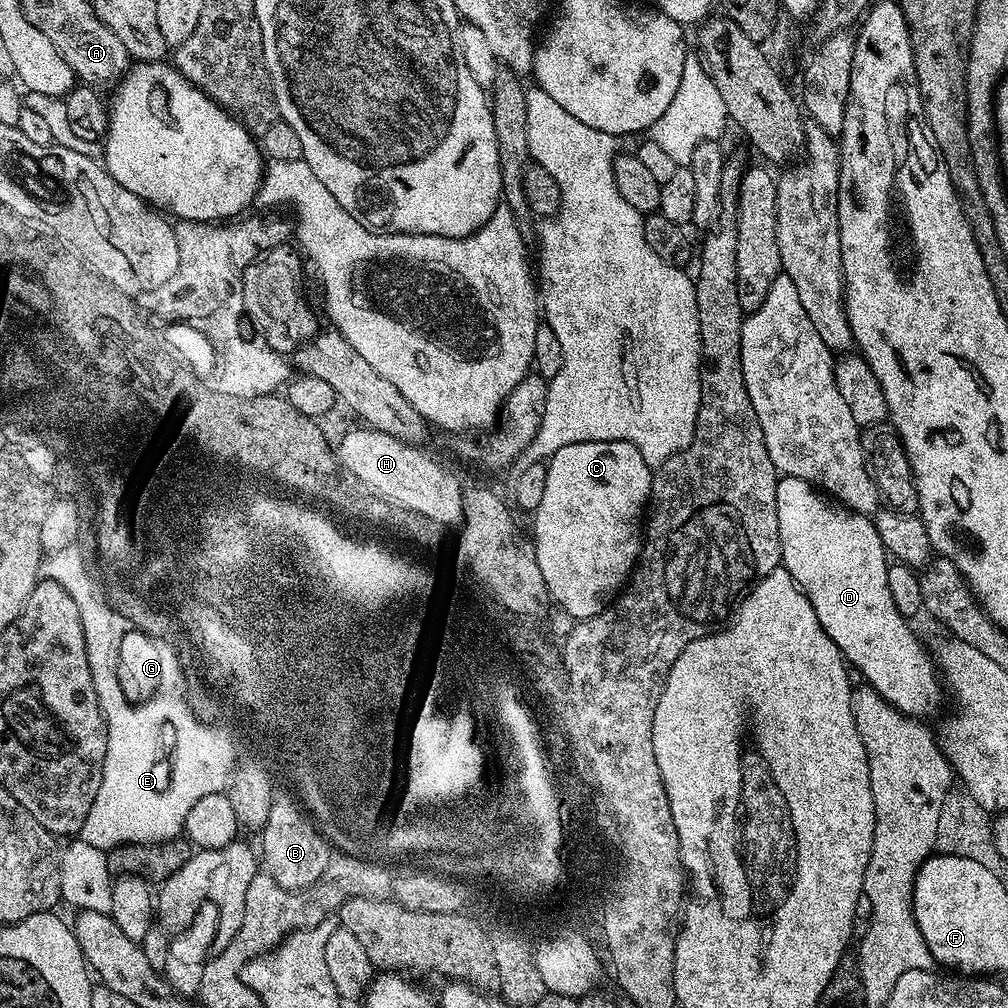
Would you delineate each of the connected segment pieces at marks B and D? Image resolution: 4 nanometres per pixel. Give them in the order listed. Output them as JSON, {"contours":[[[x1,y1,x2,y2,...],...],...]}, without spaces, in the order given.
{"contours":[[[288,794,277,795,271,807,266,810,260,832,259,851,262,853,263,867,280,886,291,892,300,892,303,888,316,884,322,878,328,863,334,859,333,849,325,848,316,832,309,827,308,821,298,813,298,807]],[[784,476,777,479,776,501,778,502,778,534,780,535,780,559,782,567,791,574,796,585,806,594,810,606,814,606,814,614,818,614,818,622,822,626,822,630,826,630,826,634,834,642,834,646,838,646,838,650,844,655,845,661,855,671,857,668,864,675,863,683,867,687,874,689,886,703,894,706,898,711,904,713,905,716,911,718,928,718,924,716,934,715,939,710,944,696,946,700,946,692,942,687,942,680,938,675,935,659,930,655,927,647,923,648,920,645,919,638,912,633,912,628,908,625,911,623,902,614,898,614,898,606,894,606,894,598,890,598,890,582,886,582,890,557,882,546,882,538,878,534,875,523,869,517,863,516,861,512,853,512,851,508,845,508,839,503,825,498,817,489,807,484,802,478]]]}

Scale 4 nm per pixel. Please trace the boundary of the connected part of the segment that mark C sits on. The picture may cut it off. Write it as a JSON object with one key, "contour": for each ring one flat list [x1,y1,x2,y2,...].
{"contour":[[615,440,614,442,578,442,570,446,562,446,547,461,546,490,543,491,542,502,534,511,536,525,530,528,531,535,534,537,536,545,538,567,542,570,542,578,548,587,549,597,553,601,560,603,560,608,568,616,573,616,573,621,579,622,597,616,613,603,614,597,625,587,626,581,631,577,637,560,640,558,642,547,642,521,646,516,646,509,650,504,652,494,652,474,653,469,642,458,638,446,634,446,625,440]]}

